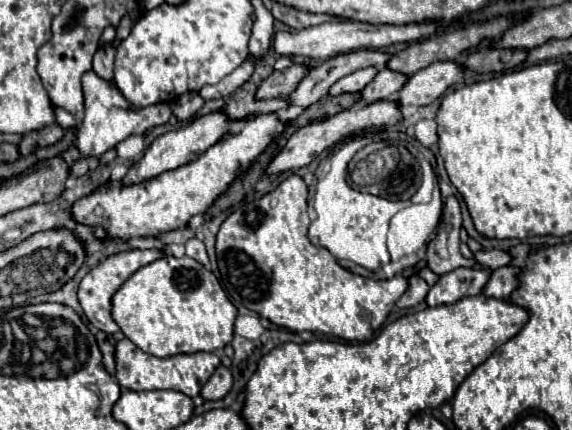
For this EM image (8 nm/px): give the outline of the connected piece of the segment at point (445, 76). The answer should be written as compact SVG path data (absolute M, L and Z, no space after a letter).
M438 61L422 71L414 73L406 87L400 91L400 105L430 105L434 103L448 87L464 83L464 73L468 69L454 61Z

